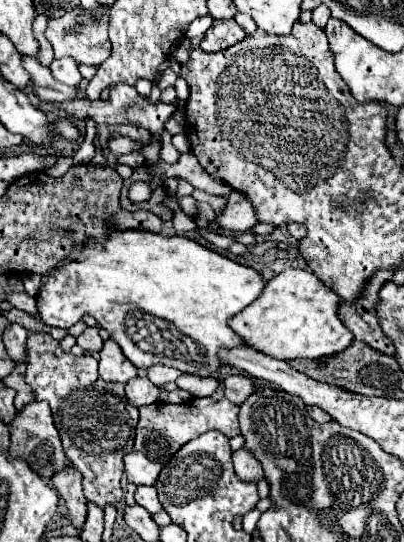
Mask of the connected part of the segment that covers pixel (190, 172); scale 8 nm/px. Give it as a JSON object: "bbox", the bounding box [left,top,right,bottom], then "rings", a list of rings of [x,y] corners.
{"bbox":[150,151,232,197],"rings":[[[190,151],[184,153],[176,165],[168,165],[164,161],[158,161],[154,165],[150,165],[150,173],[154,173],[154,177],[160,177],[160,179],[182,177],[192,187],[202,189],[202,191],[212,193],[212,195],[224,195],[224,197],[228,197],[232,193],[230,185],[226,185],[224,181],[218,181],[218,179],[210,177],[210,173],[206,173],[206,169],[200,167],[198,159]]]}

